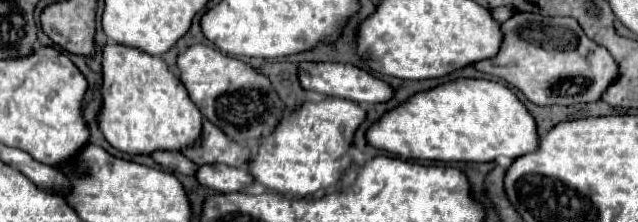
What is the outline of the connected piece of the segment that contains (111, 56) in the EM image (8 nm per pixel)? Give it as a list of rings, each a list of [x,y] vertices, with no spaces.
[[[107,41],[101,47],[103,105],[97,113],[105,139],[123,153],[153,153],[155,149],[179,151],[183,145],[199,141],[201,113],[189,99],[183,83],[167,69],[161,57],[137,47]]]

